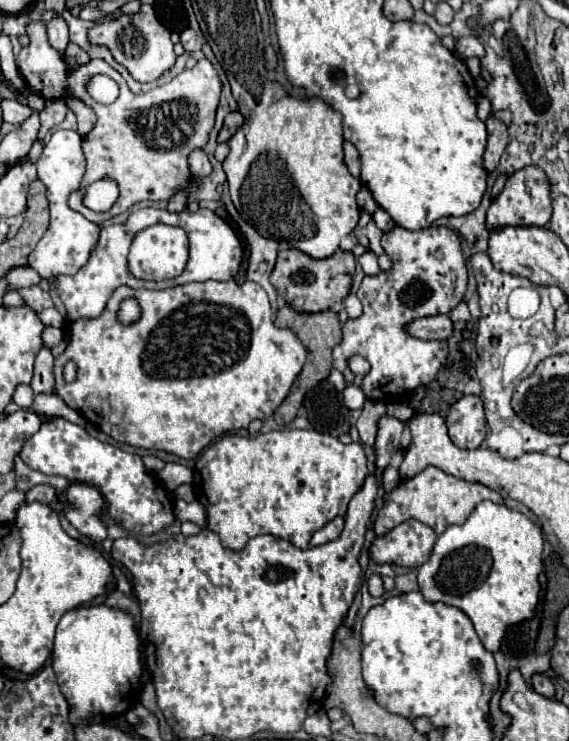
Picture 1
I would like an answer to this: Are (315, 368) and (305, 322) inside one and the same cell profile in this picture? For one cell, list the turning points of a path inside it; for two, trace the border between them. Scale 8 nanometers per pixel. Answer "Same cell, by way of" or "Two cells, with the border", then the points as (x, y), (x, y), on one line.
Same cell, by way of (319, 344)

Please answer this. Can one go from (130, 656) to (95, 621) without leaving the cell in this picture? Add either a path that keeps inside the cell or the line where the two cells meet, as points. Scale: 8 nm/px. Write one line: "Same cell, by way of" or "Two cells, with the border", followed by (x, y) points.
Same cell, by way of (129, 656)

